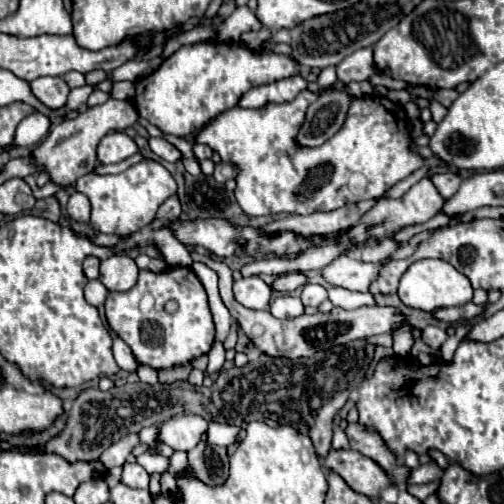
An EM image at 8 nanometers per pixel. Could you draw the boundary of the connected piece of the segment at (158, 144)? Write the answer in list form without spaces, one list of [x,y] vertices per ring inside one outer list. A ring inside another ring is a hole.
[[[149,138],[149,146],[159,158],[163,158],[167,162],[177,162],[181,158],[179,150],[173,144],[169,144],[165,138]]]

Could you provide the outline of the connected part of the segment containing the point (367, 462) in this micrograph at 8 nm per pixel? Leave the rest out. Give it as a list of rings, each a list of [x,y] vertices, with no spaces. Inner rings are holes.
[[[331,450],[323,466],[335,474],[339,474],[349,488],[359,494],[375,496],[381,488],[389,488],[389,476],[367,456],[361,456],[353,450]]]

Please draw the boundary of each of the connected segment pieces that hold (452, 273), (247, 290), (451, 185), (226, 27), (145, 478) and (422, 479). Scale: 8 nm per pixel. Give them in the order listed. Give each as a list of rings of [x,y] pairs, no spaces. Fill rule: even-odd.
[[[419,260],[407,268],[407,272],[401,276],[399,282],[399,298],[405,306],[417,308],[423,312],[431,312],[435,308],[443,306],[461,306],[473,298],[473,286],[469,284],[469,278],[451,264],[445,264],[445,260]]]
[[[249,276],[249,278],[237,280],[233,284],[233,294],[235,294],[235,300],[249,310],[267,310],[269,308],[271,288],[259,276]]]
[[[435,174],[431,180],[443,200],[449,200],[457,192],[457,188],[461,186],[459,174]]]
[[[239,6],[221,26],[219,26],[219,40],[221,42],[239,42],[243,32],[261,30],[263,24],[257,20],[255,12],[249,6]]]
[[[125,464],[121,482],[131,488],[149,488],[149,474],[139,464]]]
[[[431,460],[423,466],[419,466],[411,476],[409,476],[409,484],[427,484],[431,480],[437,480],[443,476],[443,470]]]

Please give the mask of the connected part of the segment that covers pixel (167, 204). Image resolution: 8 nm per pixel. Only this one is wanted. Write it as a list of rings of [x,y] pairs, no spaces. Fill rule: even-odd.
[[[171,196],[169,200],[165,200],[165,202],[161,204],[161,208],[157,210],[155,220],[165,220],[165,224],[169,224],[169,220],[177,220],[179,214],[181,214],[179,200],[177,200],[177,196]]]

